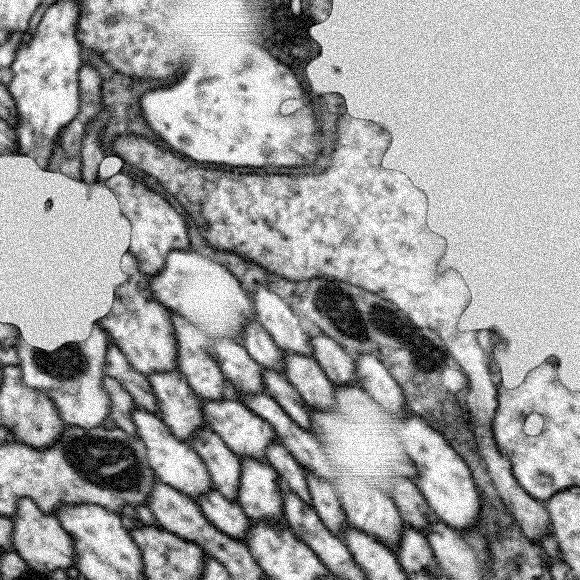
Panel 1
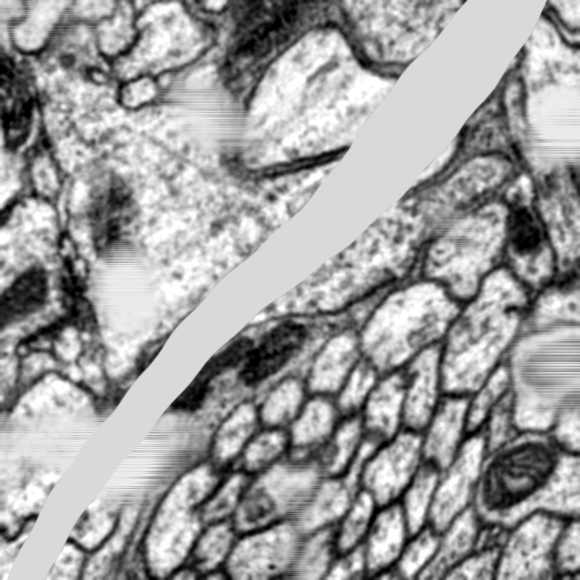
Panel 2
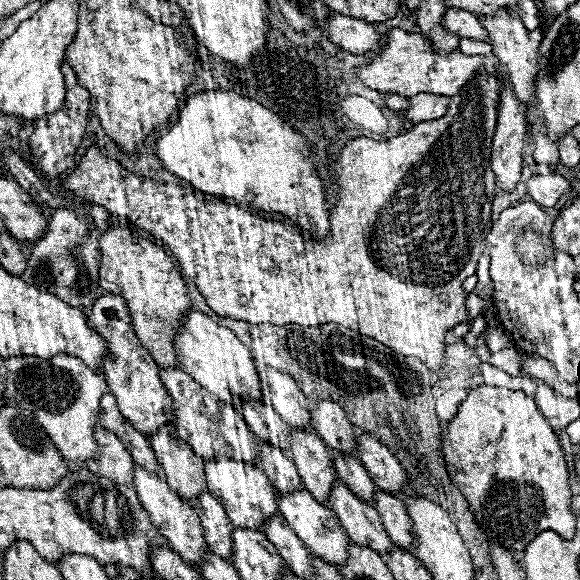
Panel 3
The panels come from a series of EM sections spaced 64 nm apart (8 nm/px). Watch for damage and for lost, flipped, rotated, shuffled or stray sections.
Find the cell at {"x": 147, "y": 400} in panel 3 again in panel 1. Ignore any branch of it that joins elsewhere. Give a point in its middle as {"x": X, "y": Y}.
{"x": 124, "y": 303}

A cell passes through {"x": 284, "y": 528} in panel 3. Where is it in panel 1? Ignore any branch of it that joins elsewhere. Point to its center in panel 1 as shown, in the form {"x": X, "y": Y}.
{"x": 282, "y": 461}

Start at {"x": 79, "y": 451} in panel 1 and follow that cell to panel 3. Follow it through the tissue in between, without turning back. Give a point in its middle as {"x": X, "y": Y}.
{"x": 85, "y": 515}

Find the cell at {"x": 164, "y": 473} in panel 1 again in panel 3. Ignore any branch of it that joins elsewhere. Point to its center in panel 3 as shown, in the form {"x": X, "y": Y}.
{"x": 174, "y": 519}

